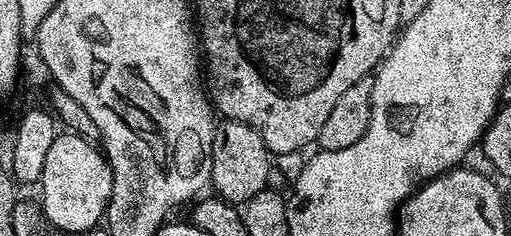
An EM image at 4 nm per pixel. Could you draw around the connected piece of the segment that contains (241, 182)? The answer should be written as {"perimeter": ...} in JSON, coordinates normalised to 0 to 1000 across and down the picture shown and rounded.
{"perimeter":[[[456,504],[425,517],[417,564],[415,665],[413,788],[423,788],[421,822],[446,860],[481,864],[497,818],[526,788],[524,737],[532,725],[536,674],[509,568],[489,547],[489,530]]]}

